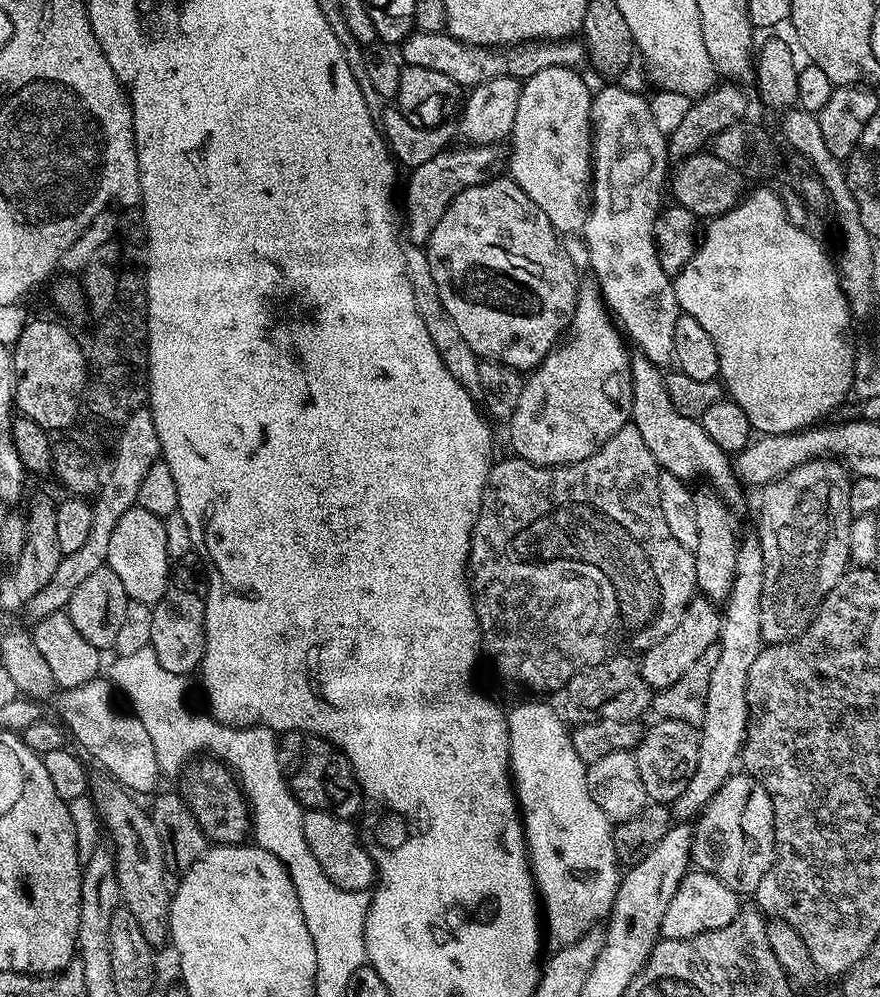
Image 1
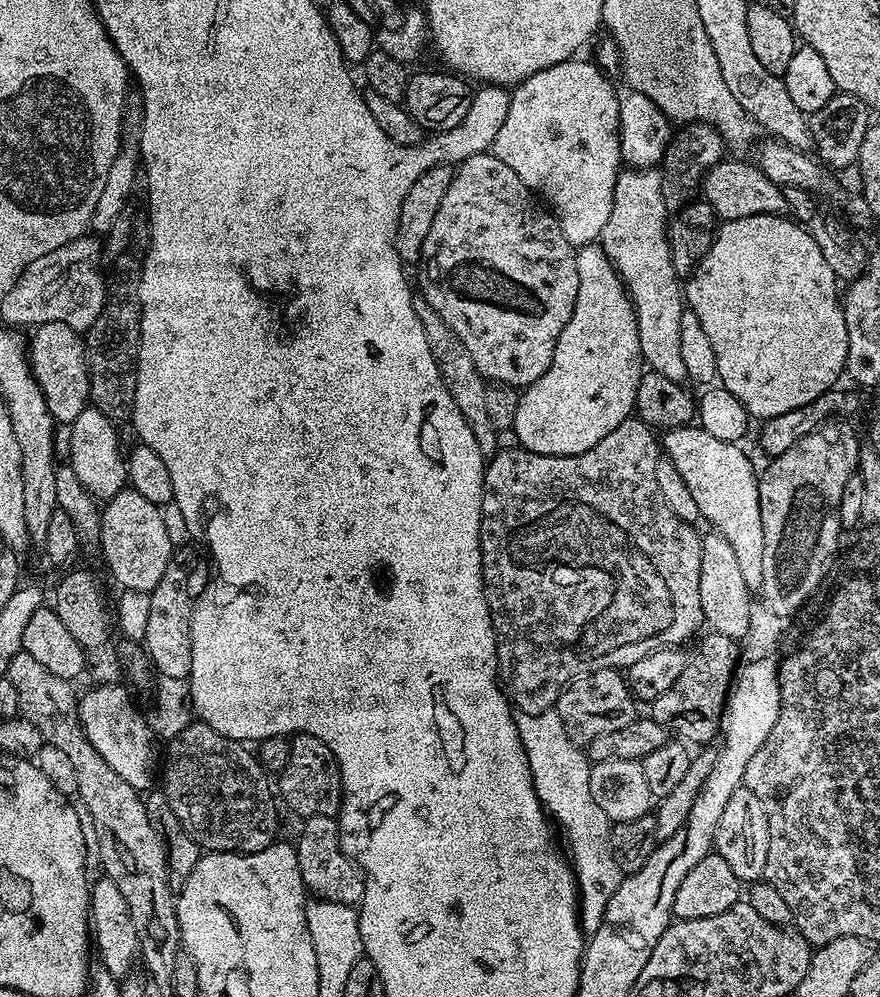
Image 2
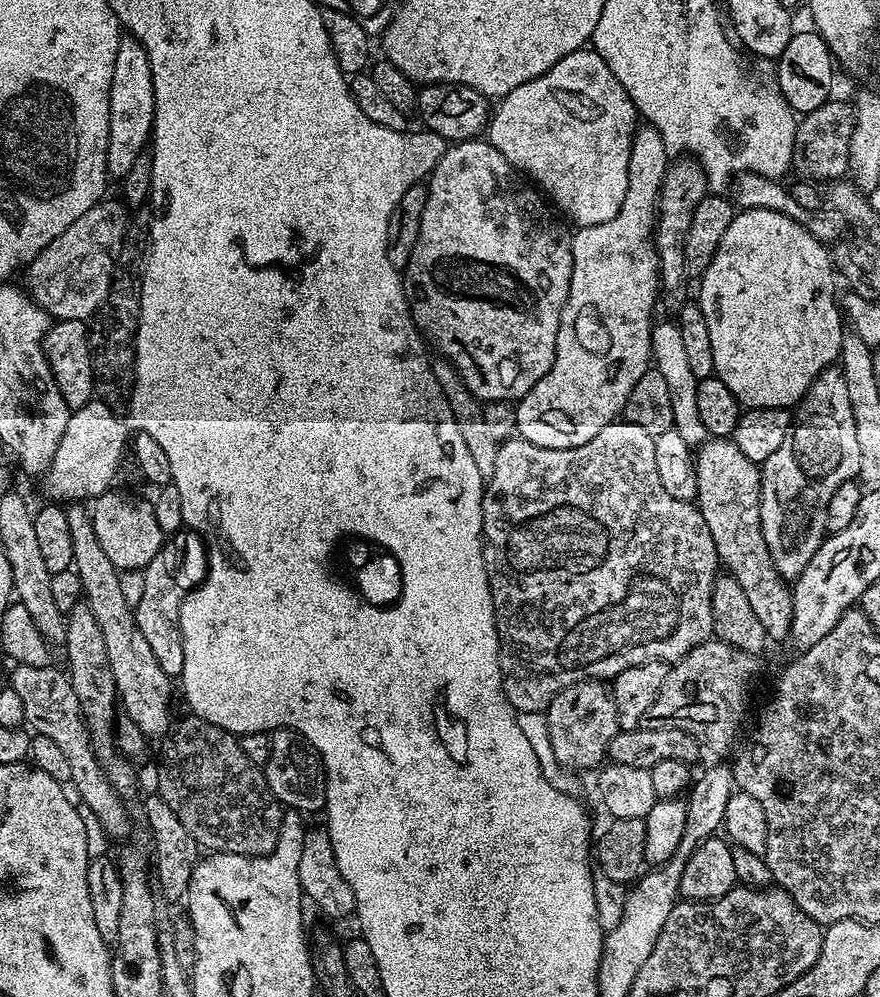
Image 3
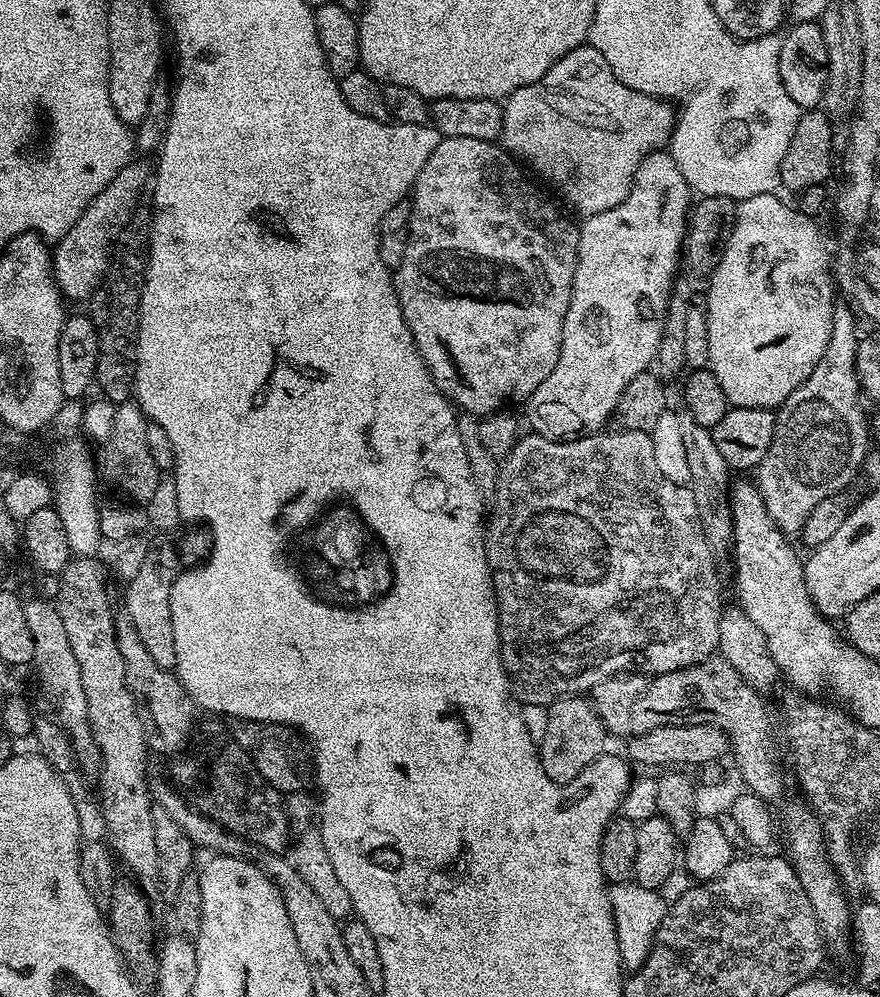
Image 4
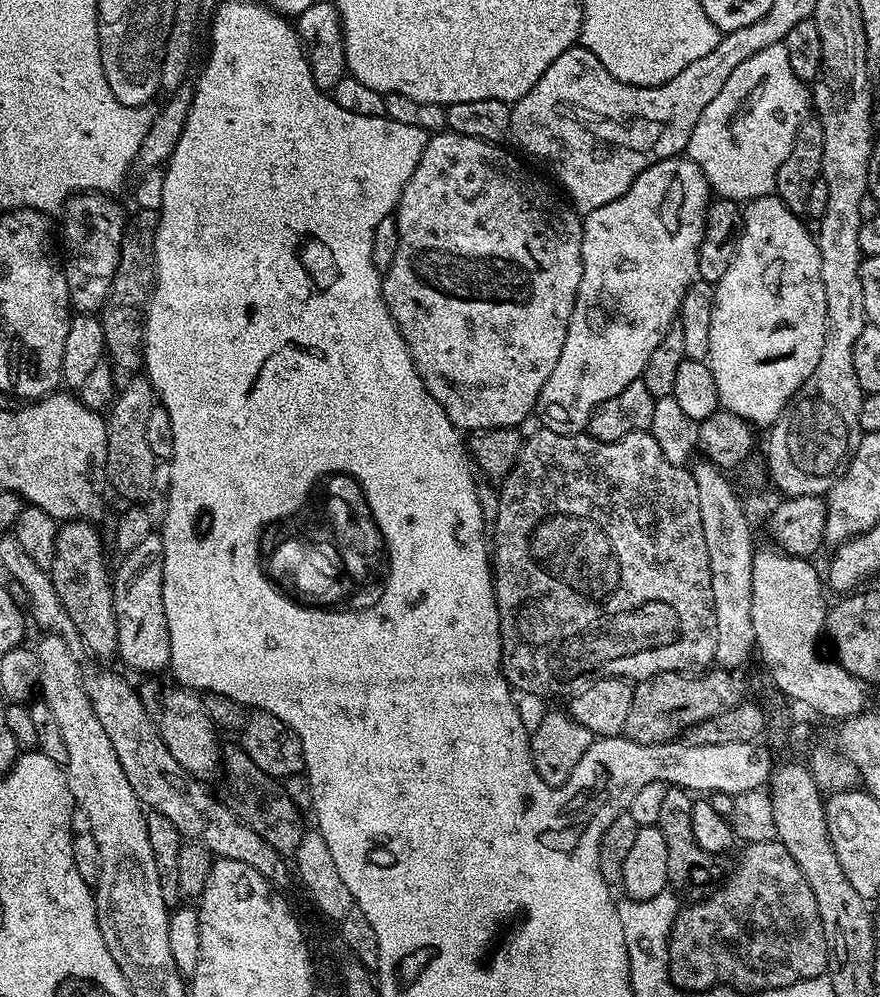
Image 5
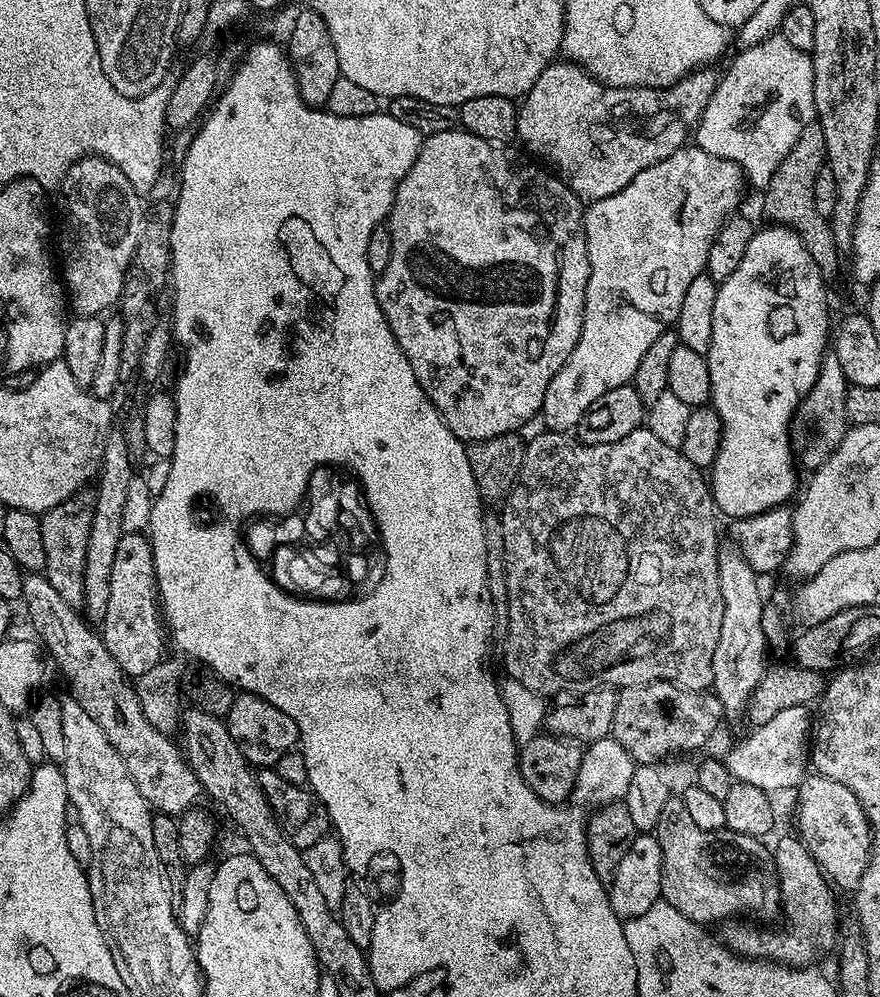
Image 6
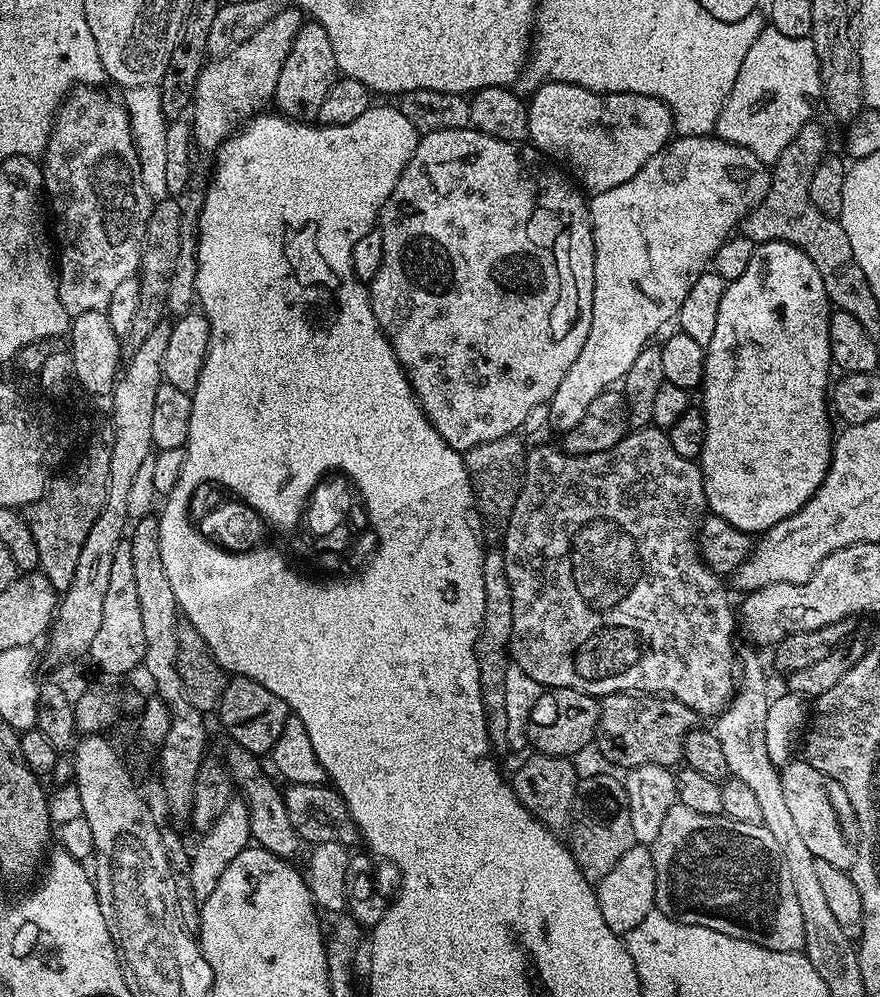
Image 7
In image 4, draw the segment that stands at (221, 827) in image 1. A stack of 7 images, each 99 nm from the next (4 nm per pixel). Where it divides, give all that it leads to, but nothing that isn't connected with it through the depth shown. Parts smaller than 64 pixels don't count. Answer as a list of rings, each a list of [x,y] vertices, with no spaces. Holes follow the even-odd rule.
[[[208,718],[204,725],[202,725],[203,723],[199,725],[198,736],[200,732],[201,740],[197,742],[196,749],[194,749],[195,744],[191,749],[191,752],[193,751],[192,756],[180,754],[173,759],[176,761],[172,764],[171,783],[179,789],[184,799],[200,815],[212,817],[230,834],[234,834],[240,840],[245,840],[248,844],[256,845],[263,851],[283,853],[290,844],[290,831],[282,807],[282,794],[278,790],[274,790],[274,786],[270,786],[264,781],[262,774],[258,774],[249,749],[243,748],[240,744],[232,743],[225,725],[219,724],[219,722],[221,723],[219,719]]]

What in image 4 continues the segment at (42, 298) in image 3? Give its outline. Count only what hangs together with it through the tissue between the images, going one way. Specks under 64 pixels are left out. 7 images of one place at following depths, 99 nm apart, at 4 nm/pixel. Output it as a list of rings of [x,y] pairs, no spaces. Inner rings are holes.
[[[130,162],[118,174],[114,174],[114,182],[102,190],[99,200],[96,200],[92,208],[88,209],[88,215],[84,216],[80,224],[77,224],[66,241],[57,240],[52,252],[52,277],[60,287],[60,294],[65,301],[87,301],[92,293],[100,287],[103,281],[103,271],[107,268],[105,256],[108,251],[108,240],[115,236],[116,229],[120,228],[128,219],[128,213],[132,211],[137,194],[142,194],[149,187],[154,172],[151,167],[144,164]]]

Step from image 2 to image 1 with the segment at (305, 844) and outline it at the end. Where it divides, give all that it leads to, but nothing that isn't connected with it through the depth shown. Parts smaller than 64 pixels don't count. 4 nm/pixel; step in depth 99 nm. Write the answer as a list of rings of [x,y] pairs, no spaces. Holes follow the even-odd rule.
[[[309,808],[301,815],[300,825],[306,838],[306,846],[310,846],[310,854],[318,858],[318,866],[322,866],[326,878],[330,878],[334,886],[342,890],[365,892],[375,885],[376,867],[370,854],[364,849],[357,825],[352,820],[344,820],[333,812]]]

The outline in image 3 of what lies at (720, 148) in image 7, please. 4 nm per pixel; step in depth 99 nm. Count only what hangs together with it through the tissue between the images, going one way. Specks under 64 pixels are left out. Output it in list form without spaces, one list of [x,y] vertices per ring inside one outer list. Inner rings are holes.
[[[651,126],[637,127],[636,136],[632,139],[632,149],[630,150],[630,166],[628,167],[628,189],[626,198],[622,202],[622,210],[610,218],[610,222],[602,222],[598,226],[577,227],[571,233],[572,237],[572,277],[570,278],[570,294],[566,306],[562,310],[562,318],[558,326],[558,342],[556,343],[556,353],[554,362],[550,370],[515,405],[516,410],[516,431],[519,439],[526,442],[534,442],[534,446],[546,446],[547,448],[573,448],[582,446],[594,438],[594,434],[599,434],[601,430],[606,430],[606,426],[617,423],[621,419],[626,398],[630,398],[630,390],[634,390],[634,385],[638,383],[638,378],[650,370],[652,364],[652,306],[654,296],[658,294],[660,285],[660,273],[658,271],[657,248],[654,239],[657,221],[657,204],[659,202],[660,184],[664,181],[664,171],[668,169],[670,163],[669,149],[661,142],[658,130]]]

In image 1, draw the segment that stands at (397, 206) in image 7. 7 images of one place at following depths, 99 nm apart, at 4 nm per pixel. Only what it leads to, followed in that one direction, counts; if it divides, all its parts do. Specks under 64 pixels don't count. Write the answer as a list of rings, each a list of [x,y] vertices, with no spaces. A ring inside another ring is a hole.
[[[511,178],[496,179],[470,186],[454,197],[438,226],[434,226],[426,251],[430,275],[434,286],[438,286],[438,298],[454,326],[458,326],[458,334],[466,338],[470,350],[474,350],[477,357],[496,360],[521,374],[528,374],[567,333],[582,280],[576,277],[576,264],[560,245],[561,237],[550,218],[526,198]]]

